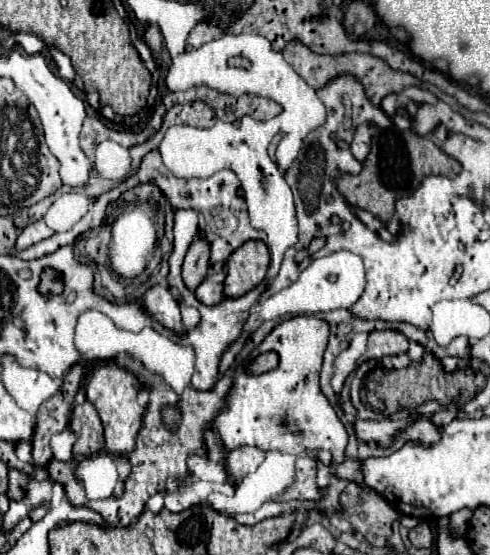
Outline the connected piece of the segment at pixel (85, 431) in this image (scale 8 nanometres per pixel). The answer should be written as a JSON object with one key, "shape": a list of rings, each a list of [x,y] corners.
{"shape":[[[89,400],[85,404],[75,406],[69,422],[71,432],[77,434],[77,442],[73,444],[73,458],[75,456],[91,456],[105,448],[103,442],[103,424],[99,420],[97,410]]]}

